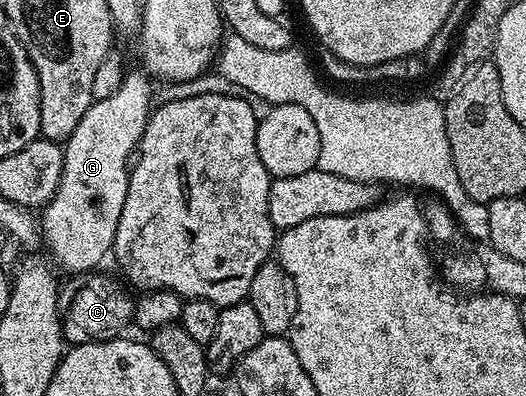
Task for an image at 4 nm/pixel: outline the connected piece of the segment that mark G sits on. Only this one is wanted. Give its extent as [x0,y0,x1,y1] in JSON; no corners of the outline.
[41,71,153,273]

